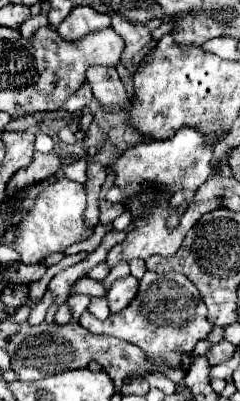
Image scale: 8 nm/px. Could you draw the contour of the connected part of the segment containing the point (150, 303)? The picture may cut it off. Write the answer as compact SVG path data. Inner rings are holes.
M145 272L145 276L139 280L137 296L127 308L117 314L111 314L105 322L97 320L91 312L83 312L79 324L95 334L127 340L139 346L147 356L161 358L173 366L181 362L183 352L191 352L195 344L207 338L213 330L211 322L207 322L207 306L203 306L199 290L191 280L187 280L179 272Z

